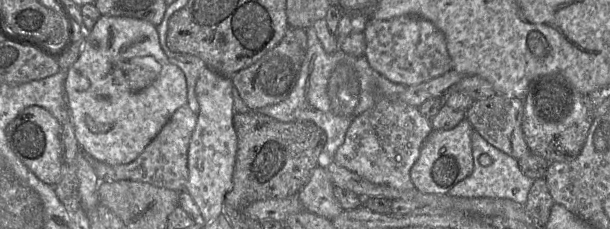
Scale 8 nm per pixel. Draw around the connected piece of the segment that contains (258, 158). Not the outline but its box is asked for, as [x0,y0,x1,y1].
[224,111,325,211]

